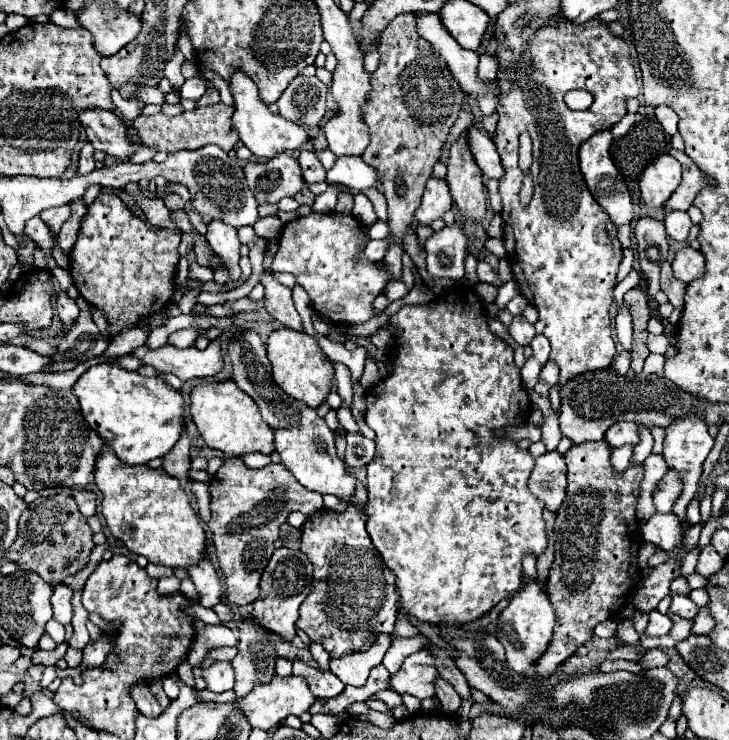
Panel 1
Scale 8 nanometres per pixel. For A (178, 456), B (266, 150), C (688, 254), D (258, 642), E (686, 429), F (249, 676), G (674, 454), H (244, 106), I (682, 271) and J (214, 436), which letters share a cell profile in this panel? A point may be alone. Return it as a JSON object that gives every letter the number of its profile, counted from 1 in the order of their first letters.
{"A":1,"B":2,"C":3,"D":4,"E":5,"F":4,"G":5,"H":2,"I":3,"J":6}

